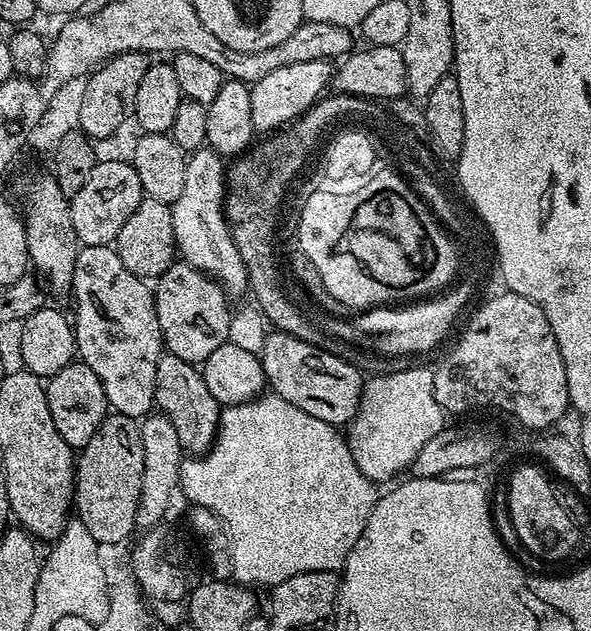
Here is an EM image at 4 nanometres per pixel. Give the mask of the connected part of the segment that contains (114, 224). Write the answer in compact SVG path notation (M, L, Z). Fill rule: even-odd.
M98 162L89 171L89 179L69 198L73 231L77 235L80 246L111 245L117 239L121 227L129 220L129 215L137 211L144 199L141 179L137 179L137 171L125 162Z

